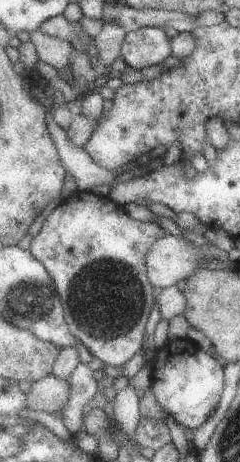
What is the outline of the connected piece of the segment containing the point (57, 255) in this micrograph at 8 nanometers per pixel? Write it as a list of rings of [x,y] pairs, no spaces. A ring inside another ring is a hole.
[[[76,191],[74,194],[63,200],[45,220],[43,228],[35,236],[31,242],[31,248],[28,252],[35,258],[49,274],[49,277],[53,280],[55,284],[55,289],[59,294],[62,308],[64,311],[64,320],[67,322],[67,327],[71,332],[71,335],[79,339],[85,345],[85,349],[91,353],[91,355],[105,365],[109,366],[122,366],[132,358],[142,349],[144,339],[146,338],[146,326],[148,325],[148,317],[150,316],[152,306],[155,302],[155,288],[150,284],[149,278],[146,274],[146,257],[147,252],[150,252],[152,245],[163,235],[167,234],[157,223],[155,222],[140,222],[139,220],[134,220],[126,212],[125,205],[116,204],[113,200],[110,200],[105,196],[98,196],[97,194],[86,192],[86,191]]]

